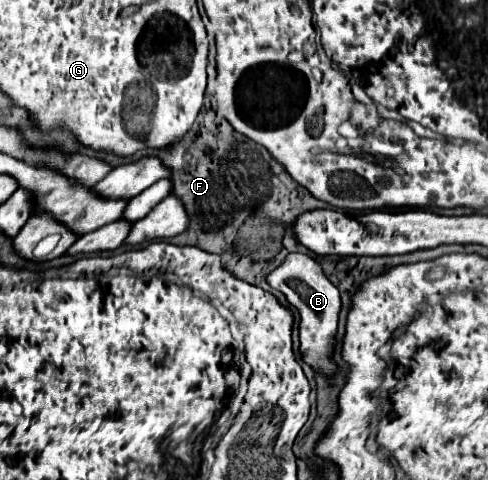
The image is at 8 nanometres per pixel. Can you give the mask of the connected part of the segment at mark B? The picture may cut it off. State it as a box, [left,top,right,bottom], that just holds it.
[267,254,339,374]

